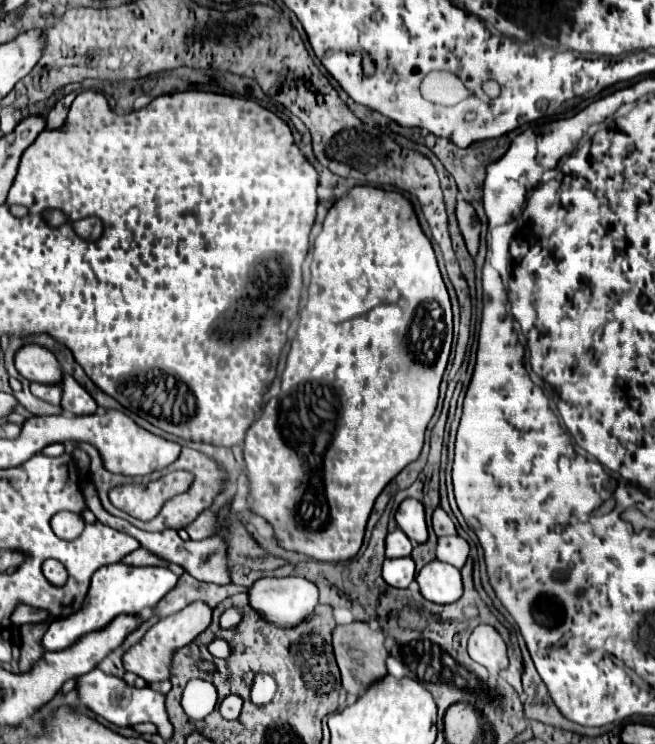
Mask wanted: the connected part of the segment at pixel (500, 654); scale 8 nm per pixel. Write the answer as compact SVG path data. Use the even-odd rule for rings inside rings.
M490 624L476 626L468 638L468 654L474 662L482 664L492 672L500 672L508 668L506 644Z

